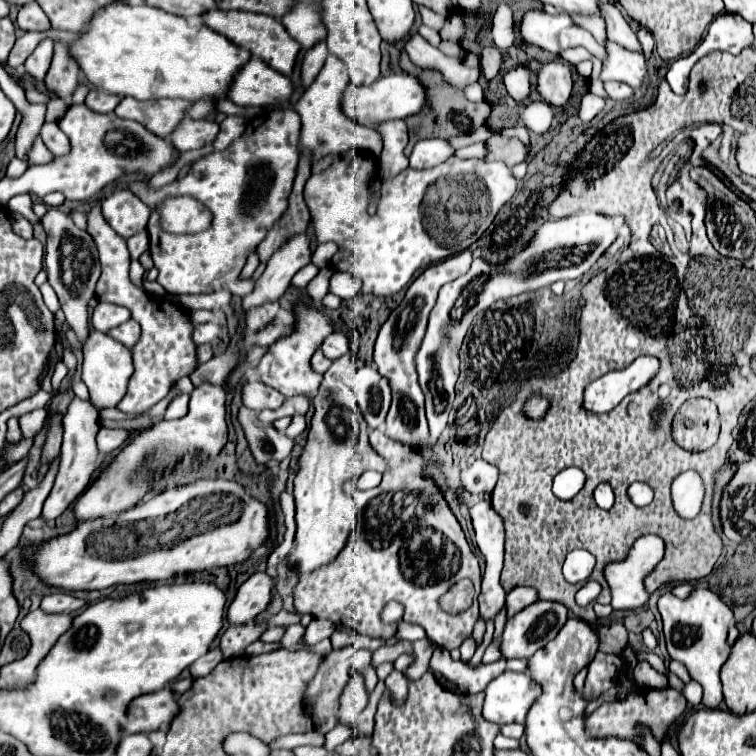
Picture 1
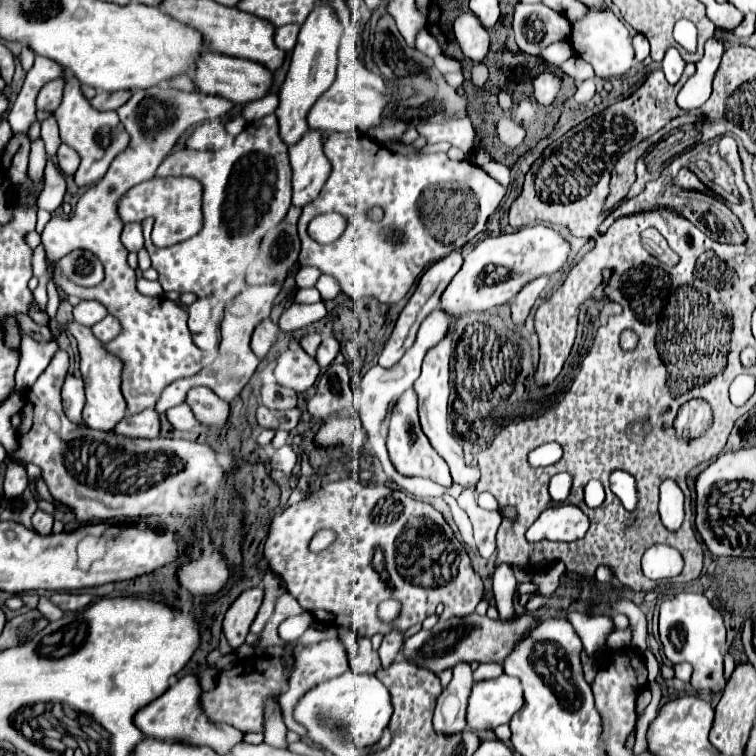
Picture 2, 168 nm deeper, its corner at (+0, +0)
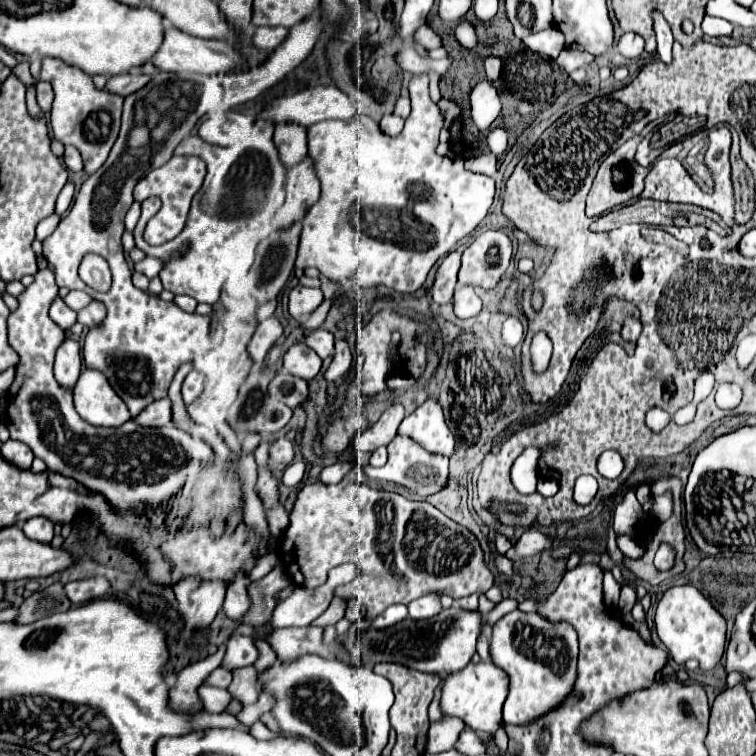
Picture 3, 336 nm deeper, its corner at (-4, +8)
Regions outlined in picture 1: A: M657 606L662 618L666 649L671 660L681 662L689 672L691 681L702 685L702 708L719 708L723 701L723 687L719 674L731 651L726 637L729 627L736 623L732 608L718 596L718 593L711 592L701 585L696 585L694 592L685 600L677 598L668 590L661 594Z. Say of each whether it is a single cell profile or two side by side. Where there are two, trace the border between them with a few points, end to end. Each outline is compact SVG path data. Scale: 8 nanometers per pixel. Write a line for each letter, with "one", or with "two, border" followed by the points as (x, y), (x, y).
A: one

